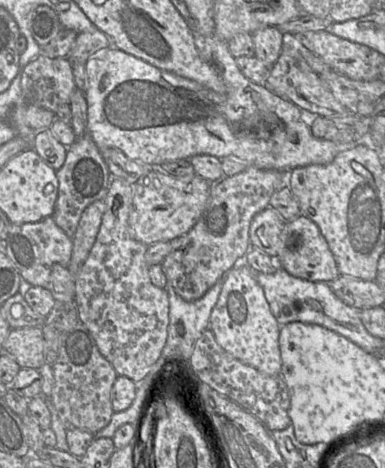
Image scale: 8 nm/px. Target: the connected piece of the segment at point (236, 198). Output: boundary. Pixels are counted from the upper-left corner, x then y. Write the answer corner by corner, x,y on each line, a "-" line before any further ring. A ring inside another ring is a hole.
249,165
236,175
211,183
202,216
189,232
170,241
171,251
161,263
168,284
179,297
187,302
200,299
244,259
251,248
249,230
253,217
269,206
276,191
287,186
288,173

